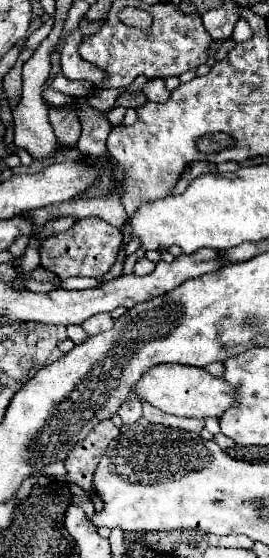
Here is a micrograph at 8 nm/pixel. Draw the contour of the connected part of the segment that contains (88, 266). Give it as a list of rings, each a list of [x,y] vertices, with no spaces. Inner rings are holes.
[[[81,218],[69,230],[53,234],[41,242],[41,266],[57,274],[59,278],[71,276],[89,276],[101,278],[115,264],[117,250],[121,244],[121,230],[99,220],[99,218]]]

